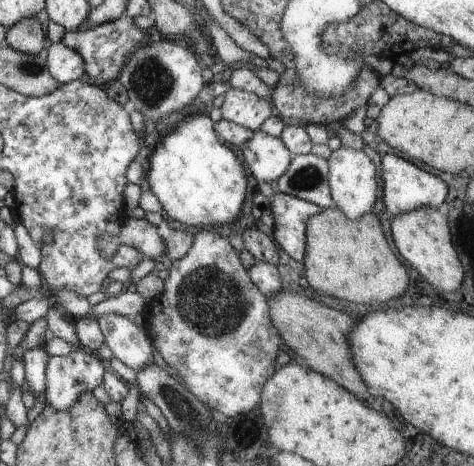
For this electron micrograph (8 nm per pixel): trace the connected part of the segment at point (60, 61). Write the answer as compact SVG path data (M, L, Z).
M59 42L50 43L44 52L48 71L58 83L65 84L86 77L85 61L79 51Z

